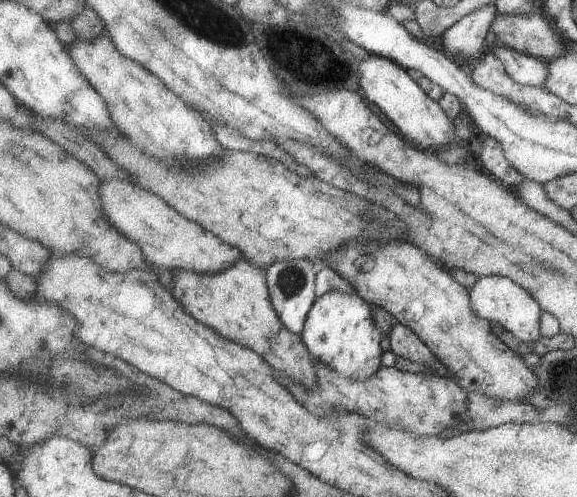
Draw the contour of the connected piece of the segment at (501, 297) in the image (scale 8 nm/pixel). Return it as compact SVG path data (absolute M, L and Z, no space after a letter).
M481 277L470 289L471 303L474 305L475 312L487 319L490 323L499 323L511 331L519 341L529 343L539 341L541 331L541 307L539 303L525 291L524 287L519 287L515 281L505 279L505 277Z

